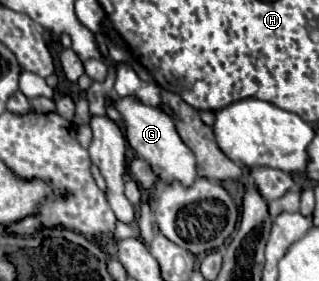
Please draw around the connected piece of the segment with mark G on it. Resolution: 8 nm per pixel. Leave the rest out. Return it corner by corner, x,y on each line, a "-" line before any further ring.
117,98
115,100
115,108
119,110
119,114
123,116
125,122
125,136
129,140
129,144
135,148
135,152
149,162
153,174
157,176
159,184
173,184
179,182
183,186
191,186
197,178
197,170
195,170
195,156
193,152
183,144
183,140
179,138
173,120
163,114
159,108
149,108
145,104
141,104
135,98

